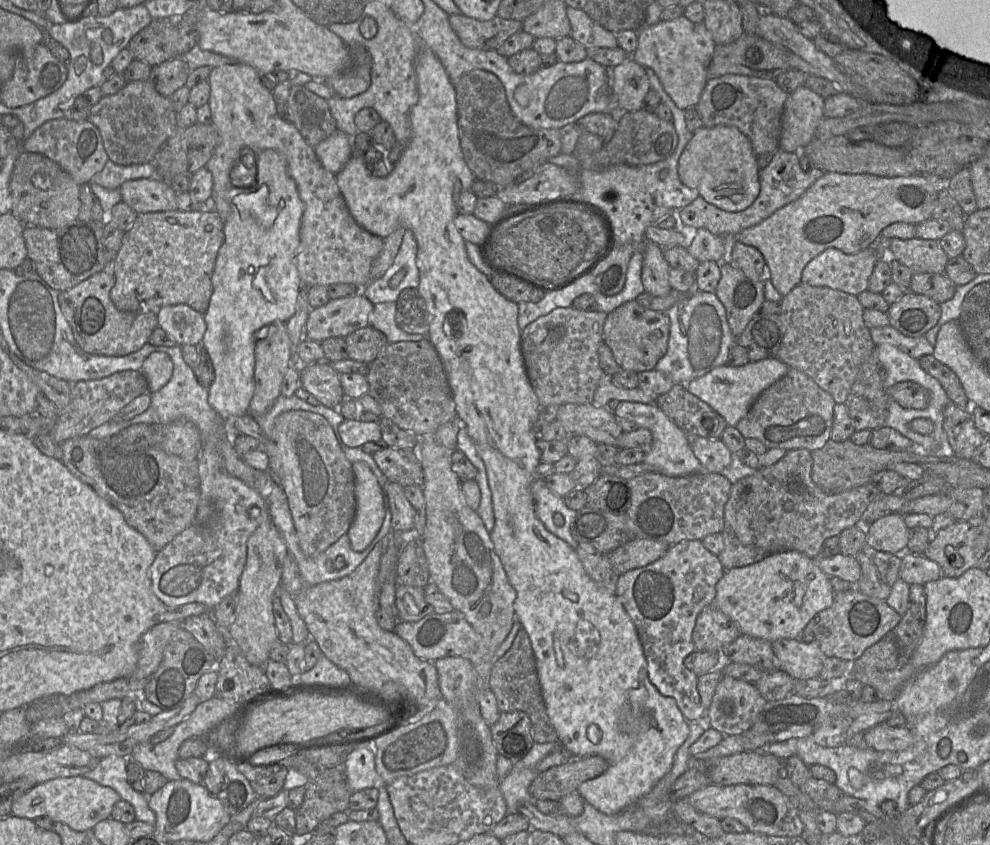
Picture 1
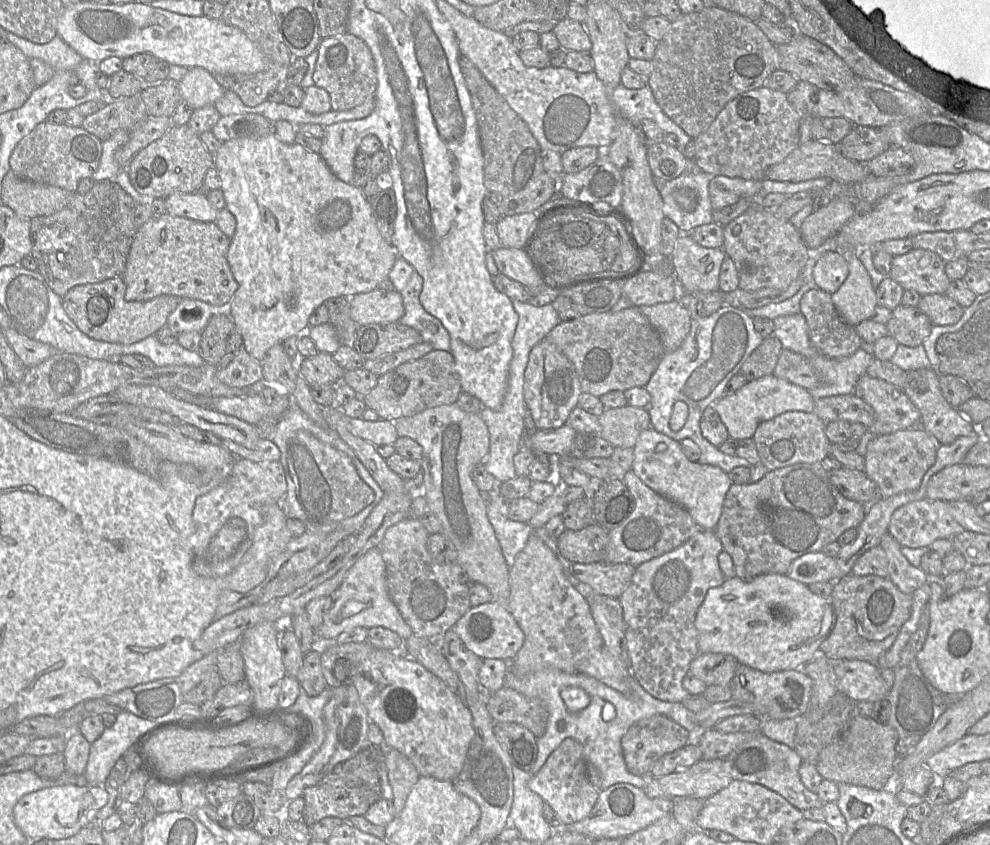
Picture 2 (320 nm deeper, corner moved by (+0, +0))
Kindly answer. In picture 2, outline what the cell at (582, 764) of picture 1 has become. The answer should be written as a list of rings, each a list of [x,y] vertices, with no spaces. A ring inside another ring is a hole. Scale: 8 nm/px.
[[[654,715],[650,718],[642,719],[633,724],[626,734],[622,737],[621,745],[623,749],[623,756],[627,769],[630,773],[637,776],[648,776],[649,771],[660,757],[663,755],[673,752],[691,741],[692,735],[681,725],[674,722],[672,719],[664,715]]]

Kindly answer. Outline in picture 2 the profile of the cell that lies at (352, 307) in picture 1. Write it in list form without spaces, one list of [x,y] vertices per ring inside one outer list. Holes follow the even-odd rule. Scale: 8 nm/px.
[[[374,289],[350,297],[350,317],[359,325],[398,322],[404,315],[401,292]]]

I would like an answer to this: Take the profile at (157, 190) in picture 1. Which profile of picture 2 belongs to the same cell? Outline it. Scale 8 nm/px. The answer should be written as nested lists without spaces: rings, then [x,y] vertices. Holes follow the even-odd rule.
[[[194,192],[174,193],[164,199],[166,214],[203,222],[215,222],[217,219],[219,210],[213,207],[205,196]]]

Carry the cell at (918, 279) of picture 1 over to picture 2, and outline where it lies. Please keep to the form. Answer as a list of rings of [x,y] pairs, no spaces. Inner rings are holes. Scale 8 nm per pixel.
[[[946,294],[922,295],[918,307],[929,317],[933,325],[955,324],[964,312],[964,307]]]

